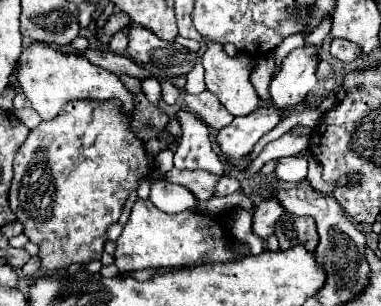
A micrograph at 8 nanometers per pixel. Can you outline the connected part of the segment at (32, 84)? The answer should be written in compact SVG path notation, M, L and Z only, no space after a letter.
M38 42L24 46L18 60L18 82L28 102L42 116L42 120L54 120L66 108L66 104L74 100L120 100L120 112L124 116L132 116L134 112L134 96L126 90L116 74L110 74L108 70L86 62L86 58L56 54L56 50L50 50L48 46L42 46Z

